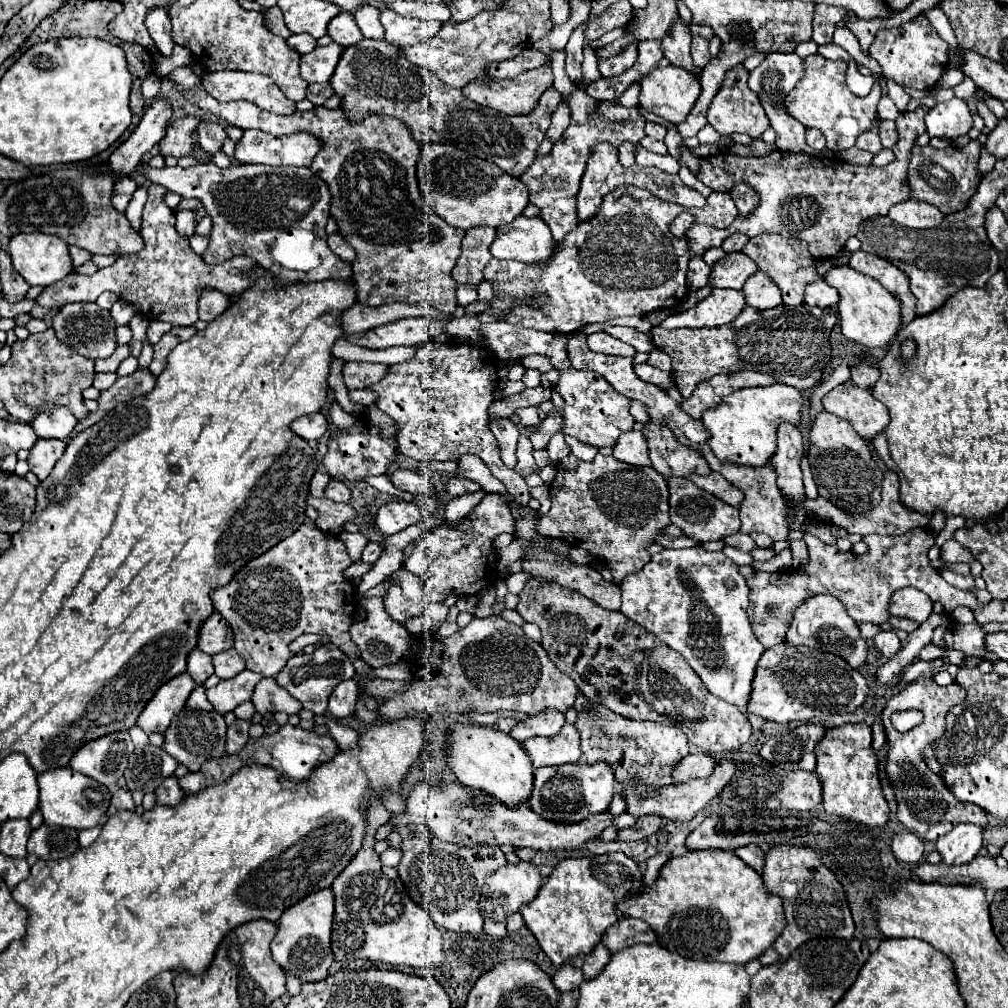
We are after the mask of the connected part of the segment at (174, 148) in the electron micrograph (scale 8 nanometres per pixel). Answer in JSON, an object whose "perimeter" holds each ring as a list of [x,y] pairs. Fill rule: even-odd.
{"perimeter":[[[186,115],[186,117],[180,117],[176,121],[172,121],[168,127],[166,127],[166,135],[164,139],[158,143],[158,153],[162,157],[194,157],[198,159],[200,163],[208,163],[212,161],[212,153],[206,153],[202,149],[196,149],[194,147],[194,141],[192,141],[192,131],[196,129],[198,125],[198,117],[192,117],[192,115]]]}

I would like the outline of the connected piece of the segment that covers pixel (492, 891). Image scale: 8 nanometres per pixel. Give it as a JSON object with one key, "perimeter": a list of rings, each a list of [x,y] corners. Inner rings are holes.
{"perimeter":[[[520,861],[518,865],[506,863],[502,869],[492,873],[482,887],[480,903],[478,903],[480,913],[484,917],[484,933],[488,933],[492,937],[504,937],[506,935],[506,919],[512,913],[520,911],[522,905],[530,903],[536,897],[540,885],[542,885],[542,877],[540,877],[538,869],[526,861]]]}

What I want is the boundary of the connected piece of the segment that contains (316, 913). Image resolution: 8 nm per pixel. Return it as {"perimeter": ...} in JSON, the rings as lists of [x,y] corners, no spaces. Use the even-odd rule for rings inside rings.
{"perimeter":[[[320,889],[310,897],[298,901],[282,913],[278,919],[278,933],[272,939],[272,957],[278,965],[302,981],[322,981],[328,975],[328,967],[332,965],[332,949],[330,949],[330,931],[334,917],[334,893],[332,889]]]}

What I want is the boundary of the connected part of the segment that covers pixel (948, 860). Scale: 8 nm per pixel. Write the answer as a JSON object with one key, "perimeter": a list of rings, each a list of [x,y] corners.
{"perimeter":[[[956,825],[946,837],[936,841],[936,849],[946,865],[970,863],[982,847],[982,829],[978,825]]]}

